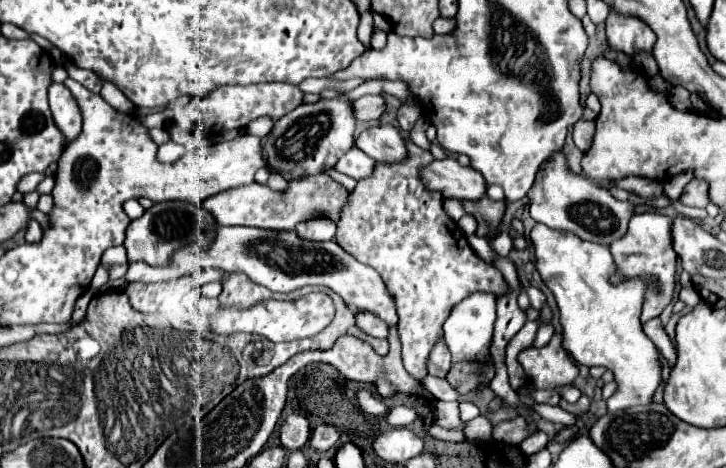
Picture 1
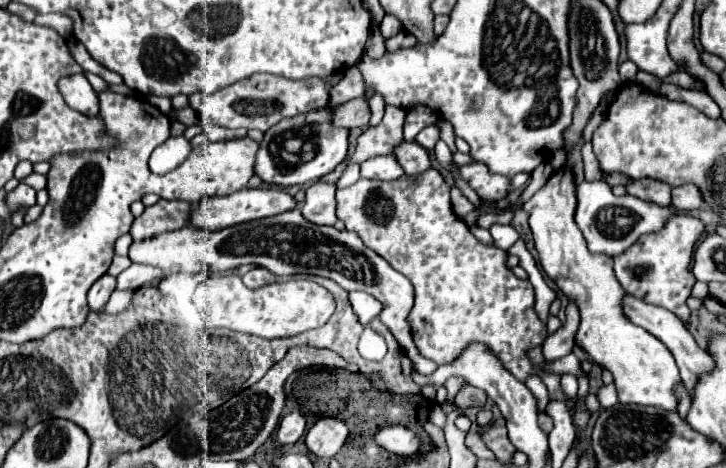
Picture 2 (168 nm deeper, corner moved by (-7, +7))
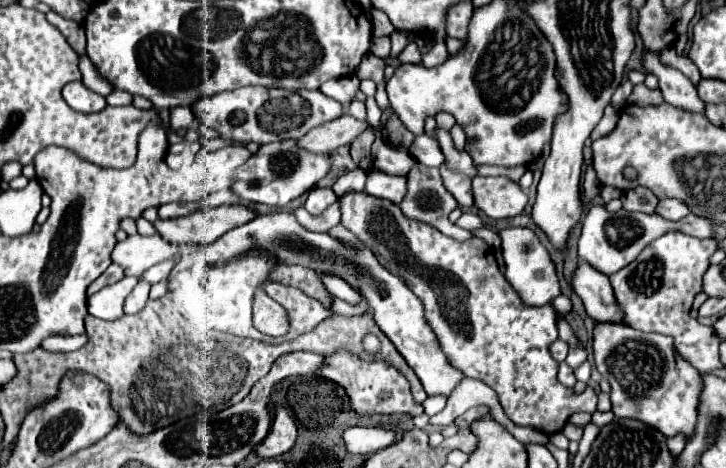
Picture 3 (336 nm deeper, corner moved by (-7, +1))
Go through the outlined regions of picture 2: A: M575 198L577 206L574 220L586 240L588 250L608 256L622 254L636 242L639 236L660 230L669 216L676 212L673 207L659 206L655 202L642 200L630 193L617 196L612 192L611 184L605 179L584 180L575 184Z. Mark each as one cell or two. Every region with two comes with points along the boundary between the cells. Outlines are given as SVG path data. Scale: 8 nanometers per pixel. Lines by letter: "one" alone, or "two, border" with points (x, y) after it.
A: one

